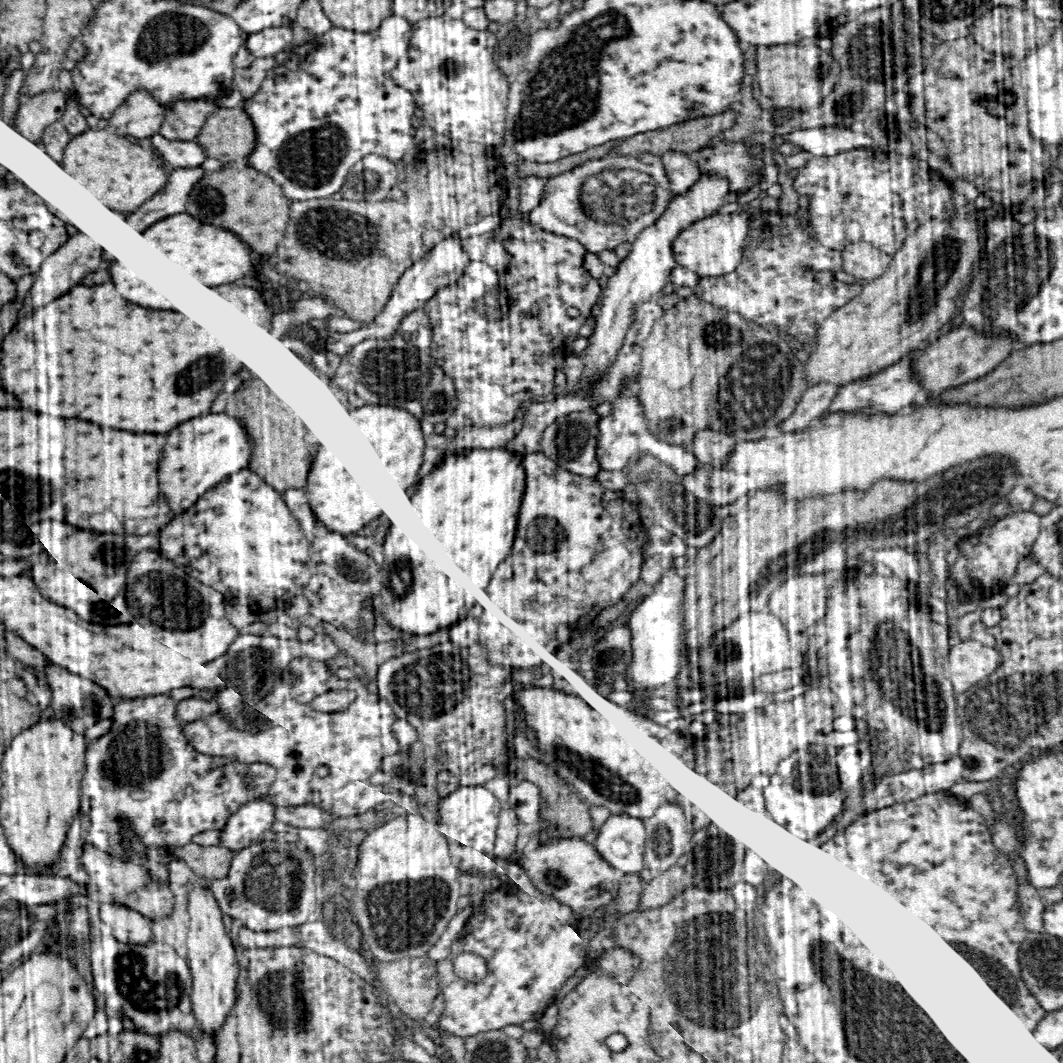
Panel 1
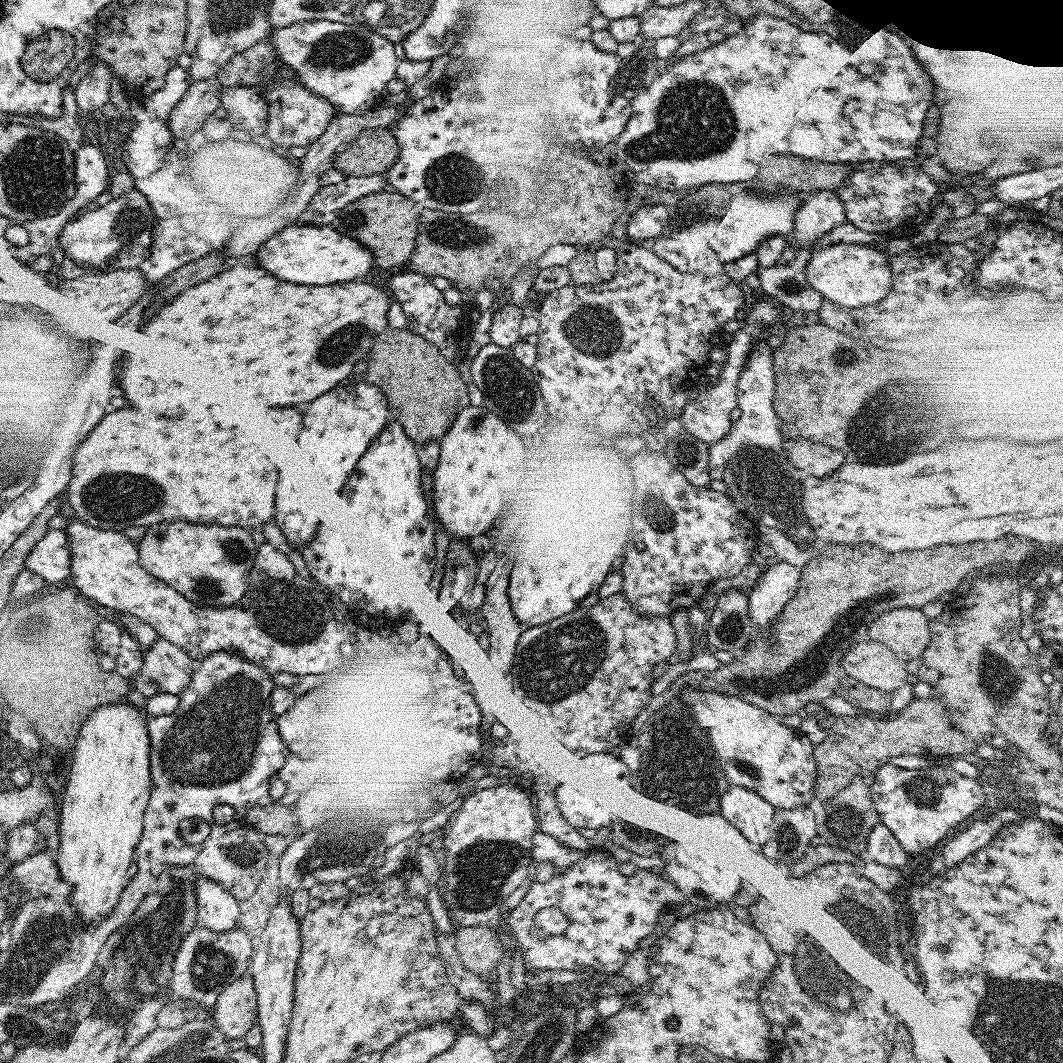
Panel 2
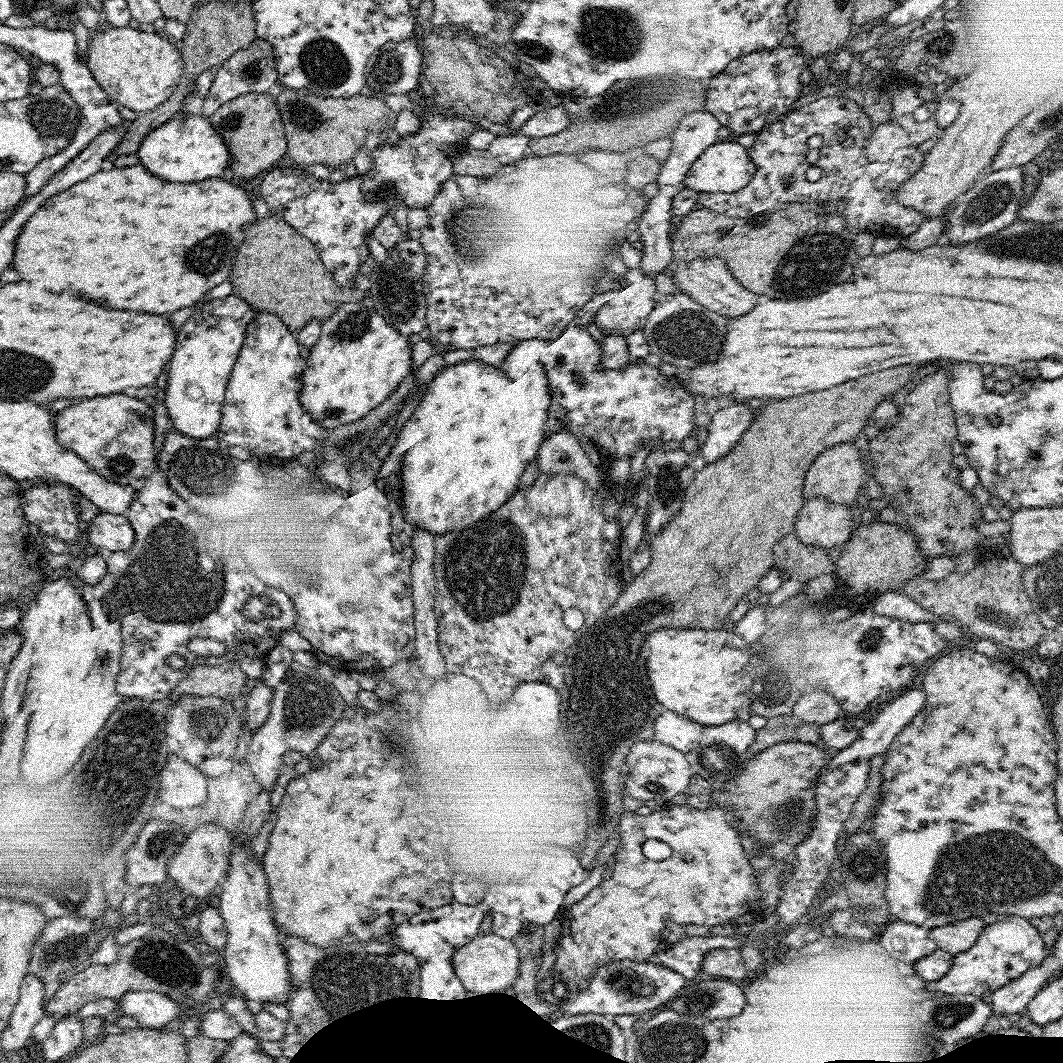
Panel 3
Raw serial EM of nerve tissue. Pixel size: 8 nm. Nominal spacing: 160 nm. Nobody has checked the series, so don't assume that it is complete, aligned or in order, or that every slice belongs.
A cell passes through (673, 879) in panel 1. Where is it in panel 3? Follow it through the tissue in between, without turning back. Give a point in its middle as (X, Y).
(787, 729)

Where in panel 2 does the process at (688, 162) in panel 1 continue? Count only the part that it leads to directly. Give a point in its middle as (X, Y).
(825, 209)

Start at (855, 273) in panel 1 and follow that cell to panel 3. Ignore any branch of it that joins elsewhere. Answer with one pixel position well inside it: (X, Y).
(889, 145)

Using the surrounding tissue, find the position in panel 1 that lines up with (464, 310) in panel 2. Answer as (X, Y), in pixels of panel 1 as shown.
(334, 308)

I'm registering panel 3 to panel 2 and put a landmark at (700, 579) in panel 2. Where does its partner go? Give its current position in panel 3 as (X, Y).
(634, 461)

